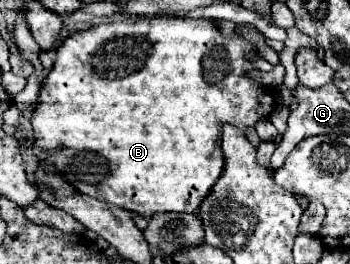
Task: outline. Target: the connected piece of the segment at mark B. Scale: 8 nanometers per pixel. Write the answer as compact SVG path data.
M161 16L155 20L119 20L119 22L107 22L99 26L91 26L87 30L79 30L73 36L69 36L59 48L57 48L57 60L51 68L51 72L45 78L45 86L39 94L39 104L33 112L33 130L35 130L35 156L39 160L47 158L47 162L55 164L59 172L65 174L65 178L81 192L91 198L101 198L105 202L111 202L113 206L137 212L141 216L153 216L157 212L195 212L199 204L205 200L205 196L211 192L213 184L219 180L219 176L225 170L225 156L221 150L221 126L233 124L243 134L247 134L259 120L269 120L269 116L279 106L277 92L265 88L263 84L255 82L247 76L247 72L255 72L255 64L251 62L251 56L259 54L259 48L251 44L239 30L233 36L225 36L219 30L219 24L209 18L175 18L175 16Z

